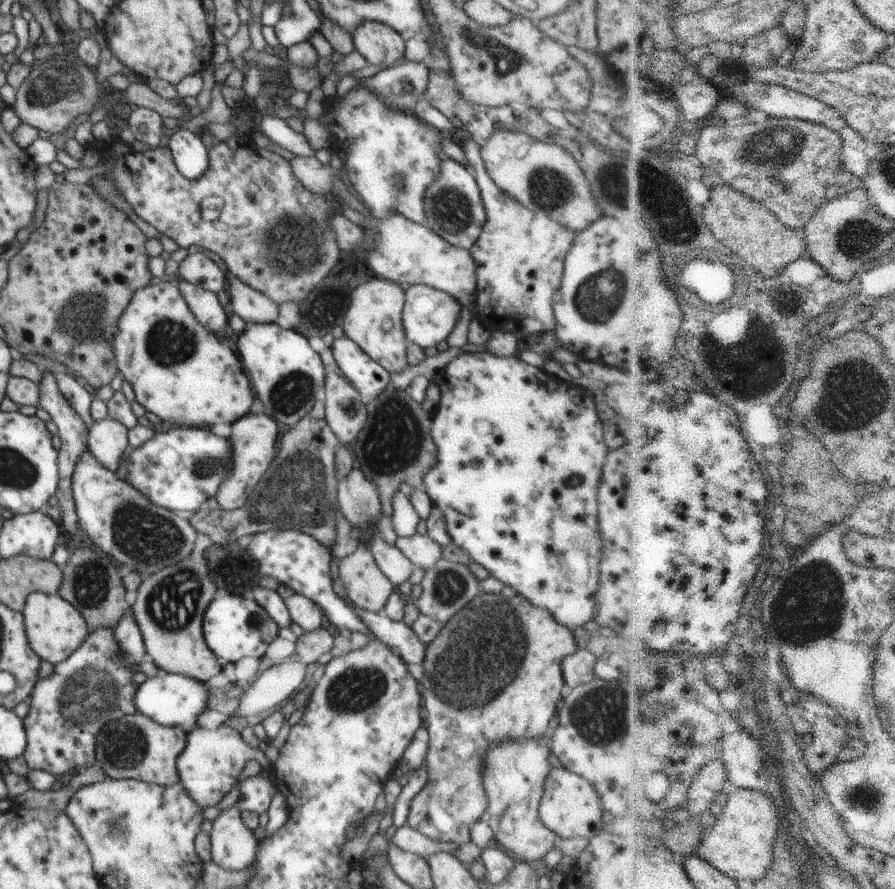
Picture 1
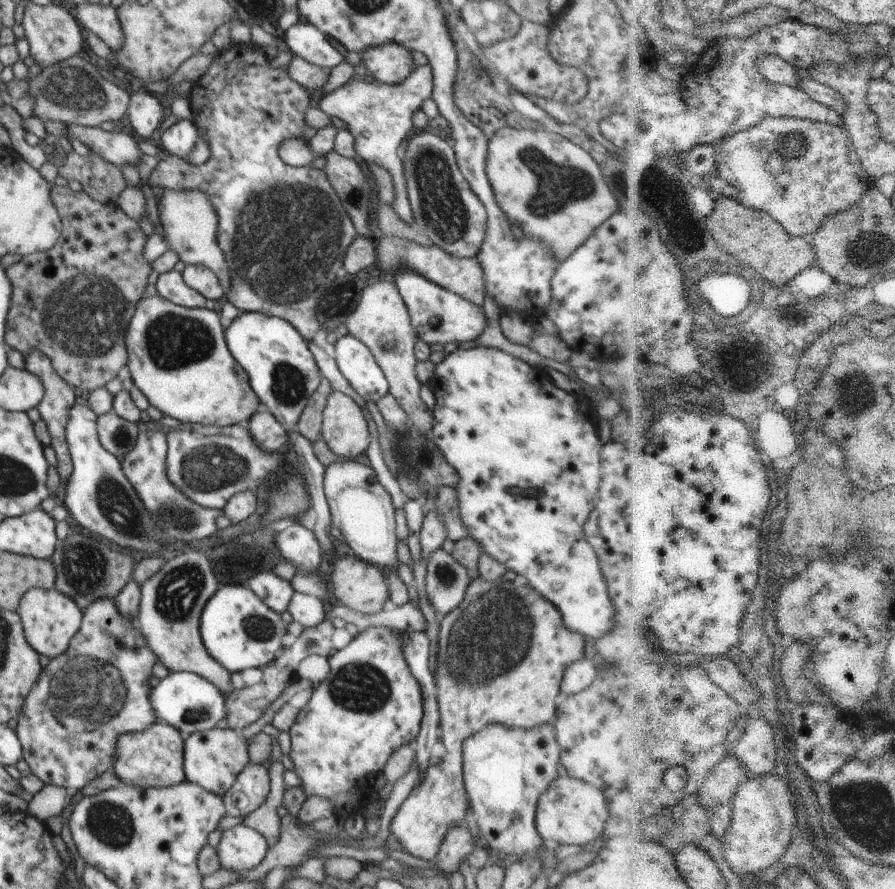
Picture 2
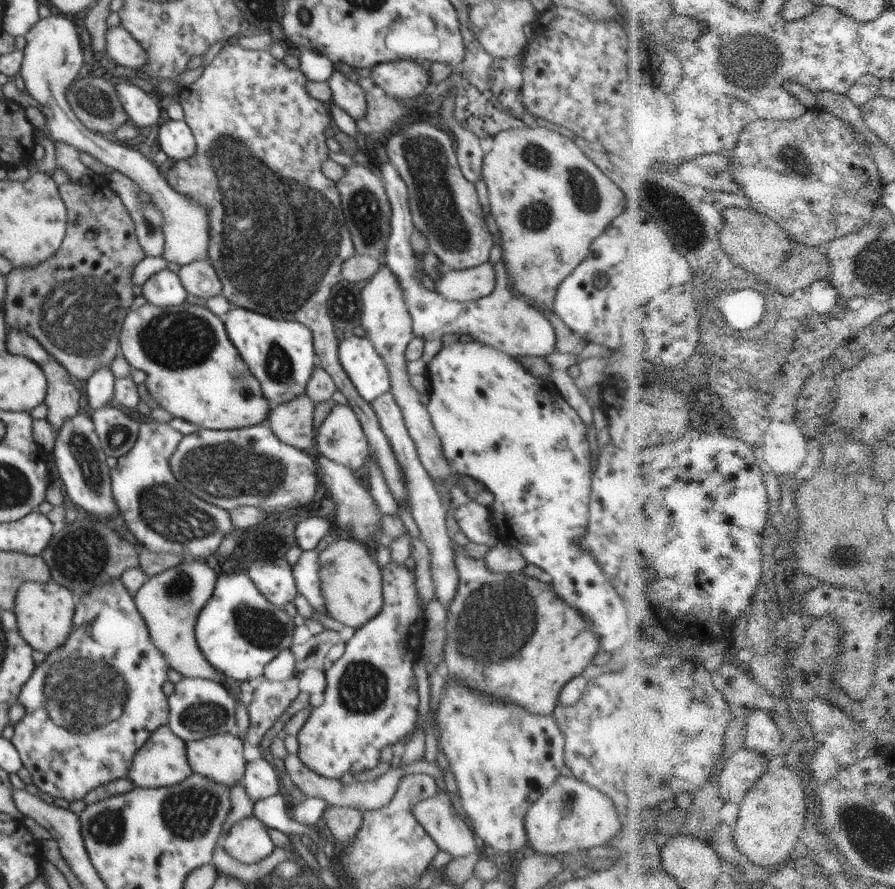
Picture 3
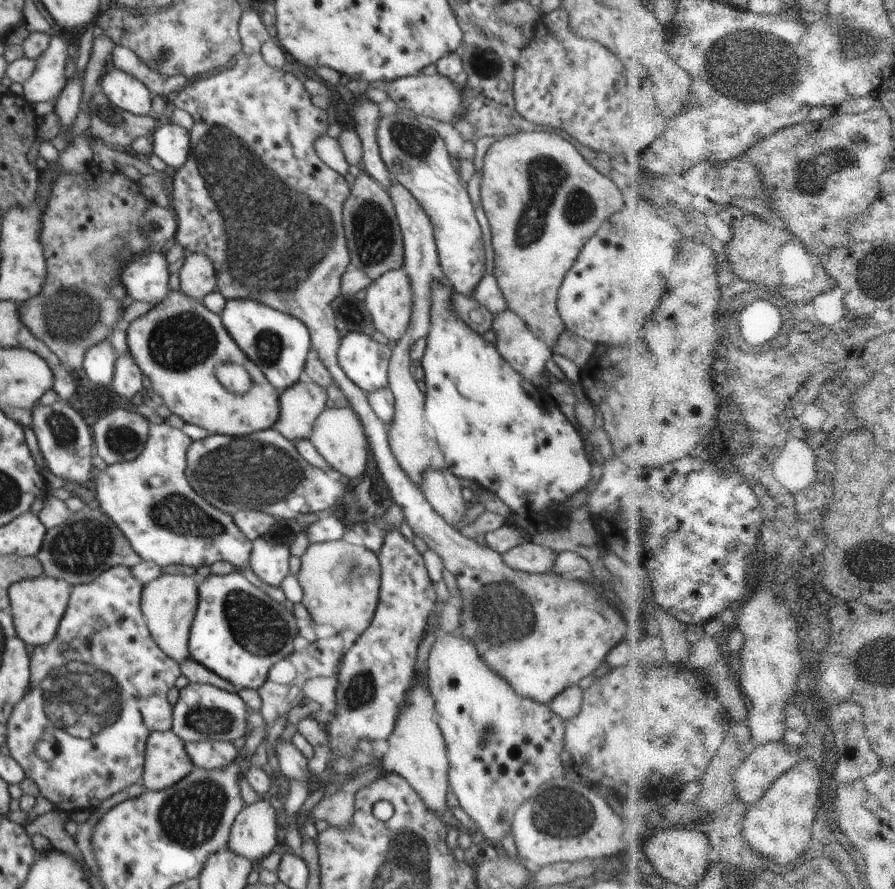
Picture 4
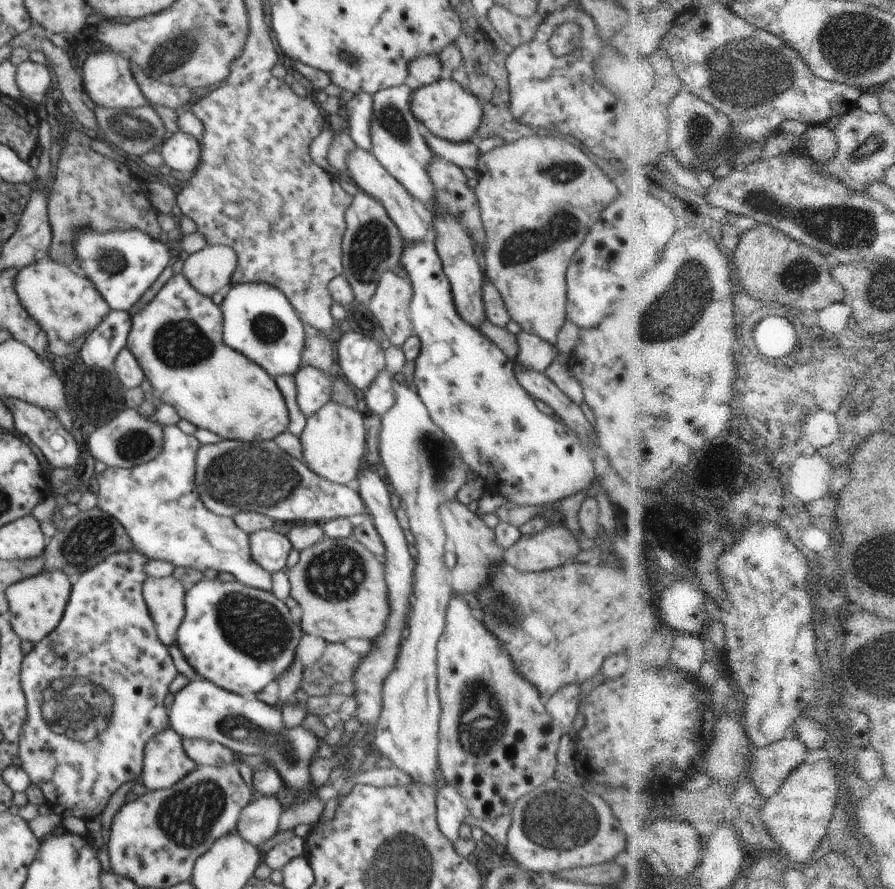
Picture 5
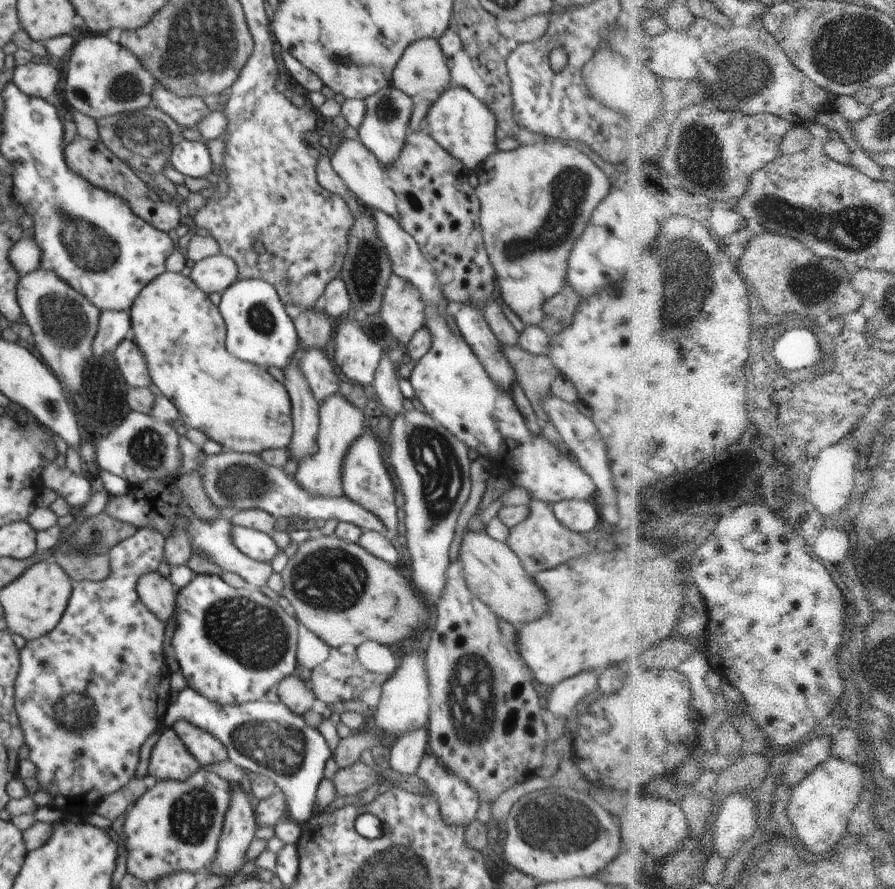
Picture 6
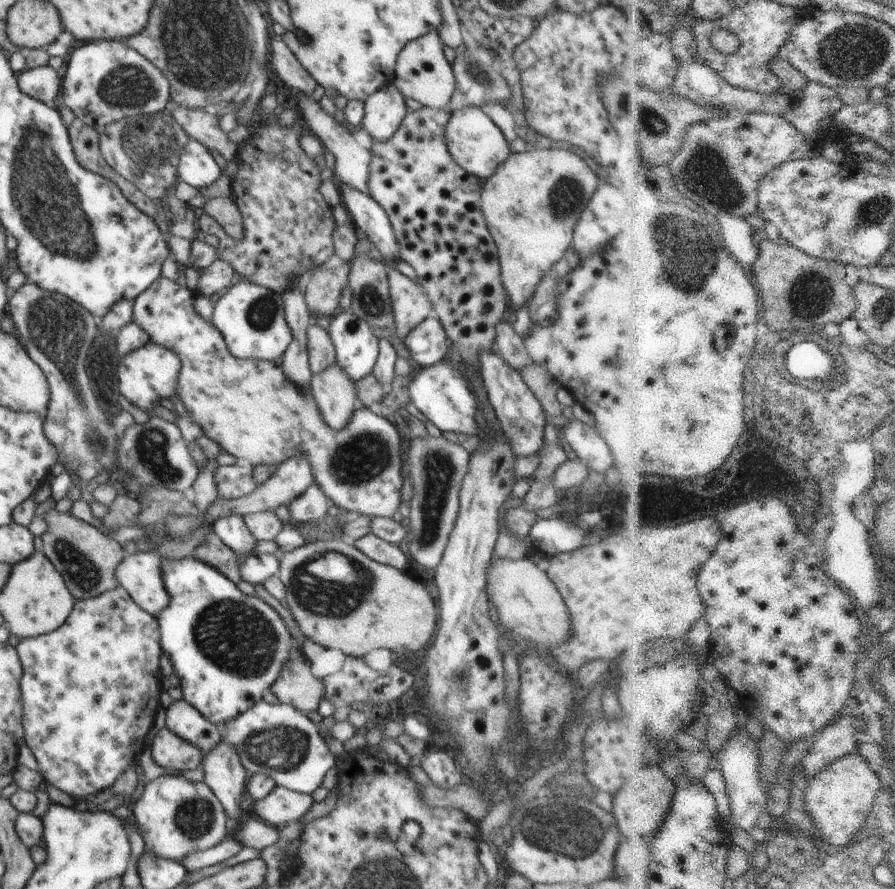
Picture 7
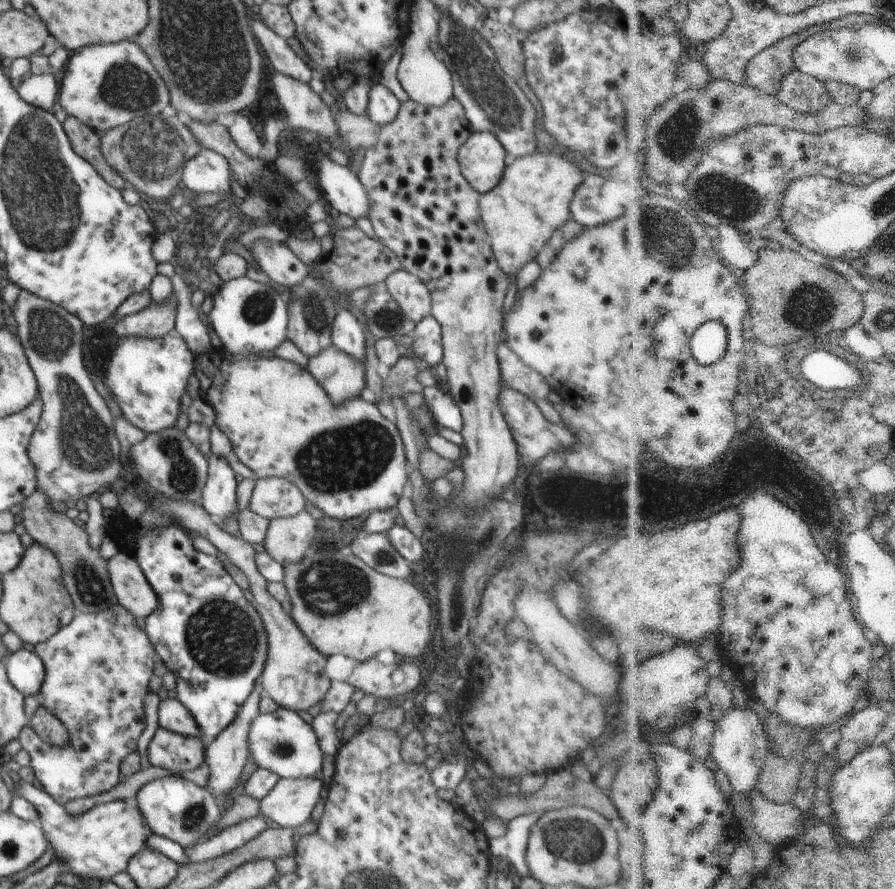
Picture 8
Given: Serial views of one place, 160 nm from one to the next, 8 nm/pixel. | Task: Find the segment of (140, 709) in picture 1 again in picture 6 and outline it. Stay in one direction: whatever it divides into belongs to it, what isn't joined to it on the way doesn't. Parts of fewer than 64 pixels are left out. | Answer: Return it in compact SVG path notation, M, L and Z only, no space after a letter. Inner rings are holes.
M190 687L179 692L176 702L167 707L163 716L162 726L170 728L177 720L187 720L198 728L213 734L227 750L227 758L236 766L240 766L252 775L264 775L276 783L288 799L288 815L294 817L297 822L306 822L315 812L317 800L317 788L323 779L324 765L326 760L333 756L328 744L317 728L310 727L302 715L292 712L284 703L274 703L269 699L258 699L243 705L219 705L206 697L199 695Z

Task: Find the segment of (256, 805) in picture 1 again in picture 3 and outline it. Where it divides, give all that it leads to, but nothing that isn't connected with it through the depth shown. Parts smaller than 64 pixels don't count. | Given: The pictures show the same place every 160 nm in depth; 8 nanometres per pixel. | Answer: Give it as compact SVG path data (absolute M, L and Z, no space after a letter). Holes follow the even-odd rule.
M262 758L247 762L242 784L253 805L283 791L273 763Z

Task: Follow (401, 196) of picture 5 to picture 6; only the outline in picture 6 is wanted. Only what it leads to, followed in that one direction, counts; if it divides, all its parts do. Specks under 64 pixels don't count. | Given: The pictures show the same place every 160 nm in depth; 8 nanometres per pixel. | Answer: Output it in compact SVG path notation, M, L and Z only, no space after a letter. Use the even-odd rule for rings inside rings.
M342 136L330 158L332 168L345 182L347 188L356 194L362 207L381 210L397 220L397 198L390 188L389 178L382 163L366 146L359 141Z

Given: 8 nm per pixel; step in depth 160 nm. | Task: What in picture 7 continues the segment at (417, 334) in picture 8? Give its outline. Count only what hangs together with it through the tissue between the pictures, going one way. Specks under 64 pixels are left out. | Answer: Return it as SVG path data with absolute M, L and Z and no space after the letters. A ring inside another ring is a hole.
M431 315L405 337L406 348L419 368L436 364L449 352L449 339L440 320Z

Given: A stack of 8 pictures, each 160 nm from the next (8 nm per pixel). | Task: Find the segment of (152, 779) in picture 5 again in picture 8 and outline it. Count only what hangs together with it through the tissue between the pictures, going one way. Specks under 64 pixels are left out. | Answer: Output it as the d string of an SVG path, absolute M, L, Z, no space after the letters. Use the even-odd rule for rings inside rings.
M159 727L146 754L152 767L176 773L194 771L203 764L206 745L203 737L182 736Z

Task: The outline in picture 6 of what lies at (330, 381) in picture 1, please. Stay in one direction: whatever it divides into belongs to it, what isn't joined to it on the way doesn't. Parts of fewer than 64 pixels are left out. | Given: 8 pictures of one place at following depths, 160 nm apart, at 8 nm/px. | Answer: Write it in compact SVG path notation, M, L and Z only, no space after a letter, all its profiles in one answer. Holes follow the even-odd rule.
M339 390L319 403L319 429L316 435L317 451L298 462L294 475L298 484L315 497L342 497L341 464L348 447L364 432L364 415Z

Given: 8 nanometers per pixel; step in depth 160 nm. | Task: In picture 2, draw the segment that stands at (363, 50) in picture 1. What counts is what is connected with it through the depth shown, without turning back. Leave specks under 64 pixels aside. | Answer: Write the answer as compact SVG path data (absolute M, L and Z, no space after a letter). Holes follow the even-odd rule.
M380 44L361 53L372 77L383 84L400 84L415 70L413 54L400 44Z

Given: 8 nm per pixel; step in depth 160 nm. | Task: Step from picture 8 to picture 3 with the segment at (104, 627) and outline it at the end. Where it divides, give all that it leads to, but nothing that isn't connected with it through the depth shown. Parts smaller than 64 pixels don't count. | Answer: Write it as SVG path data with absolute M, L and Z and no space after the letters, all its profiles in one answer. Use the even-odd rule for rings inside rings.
M113 578L93 586L87 593L78 597L72 624L71 633L65 644L48 654L47 658L33 670L28 682L19 692L17 702L24 707L24 716L14 724L14 735L10 740L16 747L24 768L30 772L33 783L54 799L64 799L69 803L74 802L74 800L82 800L90 790L94 790L98 786L104 786L104 784L118 780L118 778L126 779L135 772L132 758L136 752L140 751L140 748L146 744L156 728L168 725L168 702L164 692L162 692L162 685L168 680L170 667L161 650L151 639L147 624L138 612L133 596L128 592L120 578Z

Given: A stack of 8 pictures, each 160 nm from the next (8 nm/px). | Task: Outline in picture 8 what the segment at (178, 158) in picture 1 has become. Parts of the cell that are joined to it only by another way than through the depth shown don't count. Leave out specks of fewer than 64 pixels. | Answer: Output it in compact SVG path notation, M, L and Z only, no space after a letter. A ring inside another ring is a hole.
M201 147L200 152L182 166L180 183L194 193L227 193L231 192L232 176L224 156Z

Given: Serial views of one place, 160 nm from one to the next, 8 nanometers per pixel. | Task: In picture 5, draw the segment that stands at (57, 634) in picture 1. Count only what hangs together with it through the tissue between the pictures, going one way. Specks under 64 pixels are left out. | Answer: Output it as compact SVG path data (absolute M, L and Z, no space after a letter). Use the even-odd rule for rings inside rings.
M51 570L36 574L11 584L5 592L8 604L8 621L21 640L39 643L56 628L65 611L73 582L63 570Z

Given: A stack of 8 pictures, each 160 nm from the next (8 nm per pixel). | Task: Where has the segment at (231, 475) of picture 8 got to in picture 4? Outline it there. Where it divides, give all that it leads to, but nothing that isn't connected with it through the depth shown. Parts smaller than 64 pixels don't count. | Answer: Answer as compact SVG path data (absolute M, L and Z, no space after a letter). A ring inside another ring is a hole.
M256 538L250 554L250 568L266 586L280 588L282 580L289 574L288 546L276 544L266 538Z

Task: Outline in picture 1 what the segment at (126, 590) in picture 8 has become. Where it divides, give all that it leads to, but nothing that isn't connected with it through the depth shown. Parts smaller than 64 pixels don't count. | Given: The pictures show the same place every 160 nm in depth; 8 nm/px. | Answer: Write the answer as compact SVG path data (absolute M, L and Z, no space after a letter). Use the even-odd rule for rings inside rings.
M190 555L176 565L143 578L130 612L142 634L146 653L161 672L190 676L200 683L222 672L223 667L206 645L202 632L204 612L217 595L207 561L202 556L196 558Z

